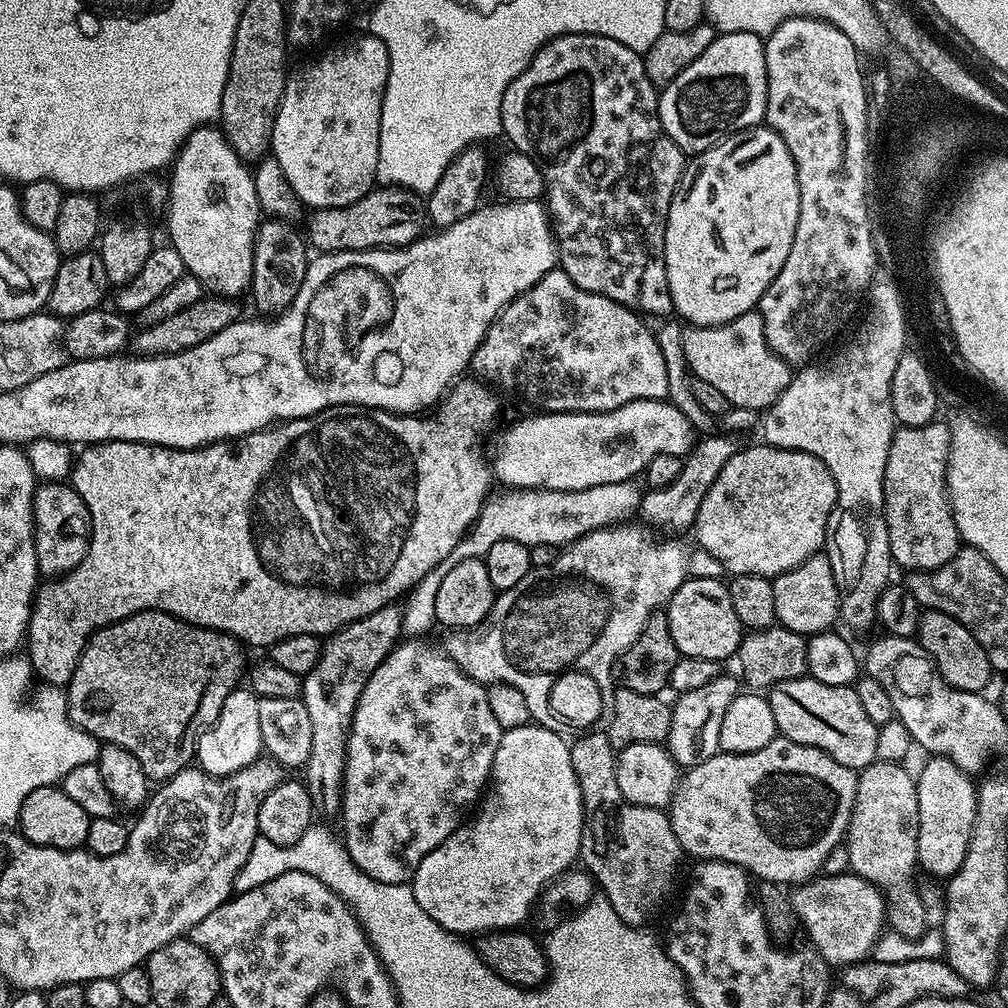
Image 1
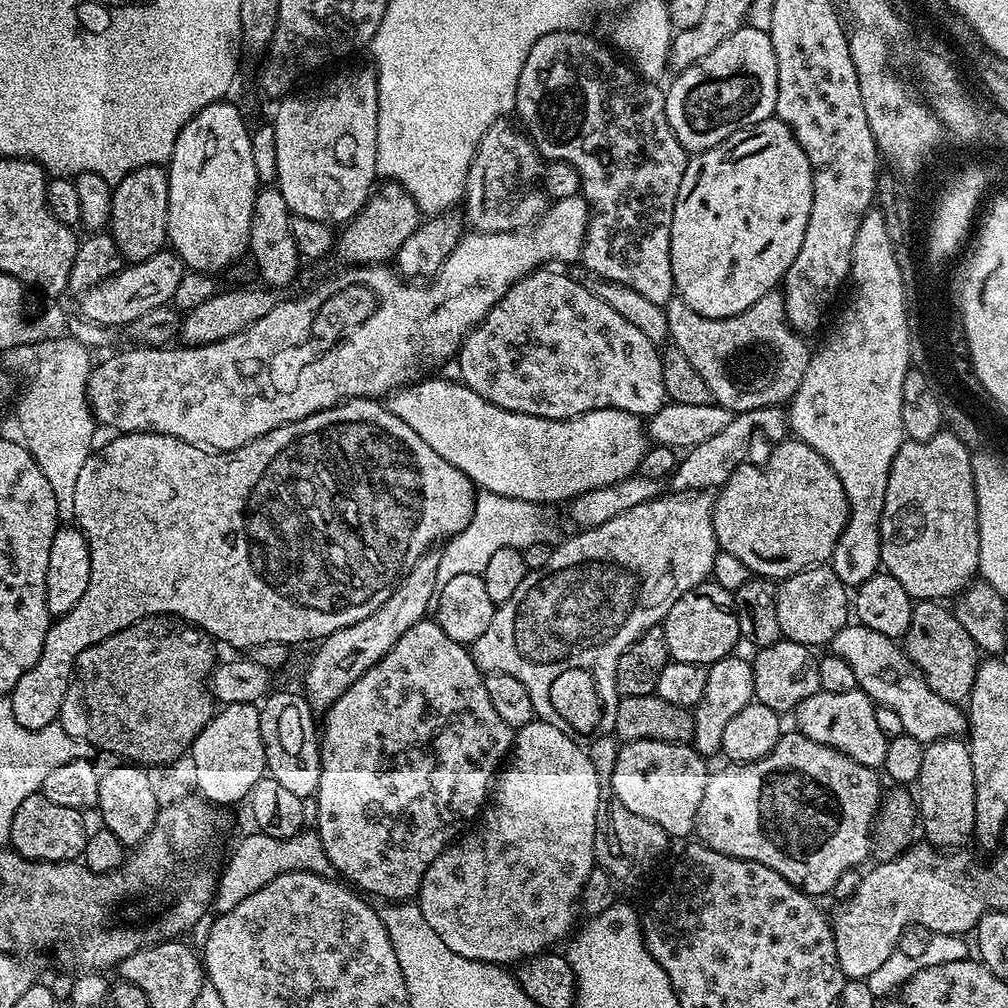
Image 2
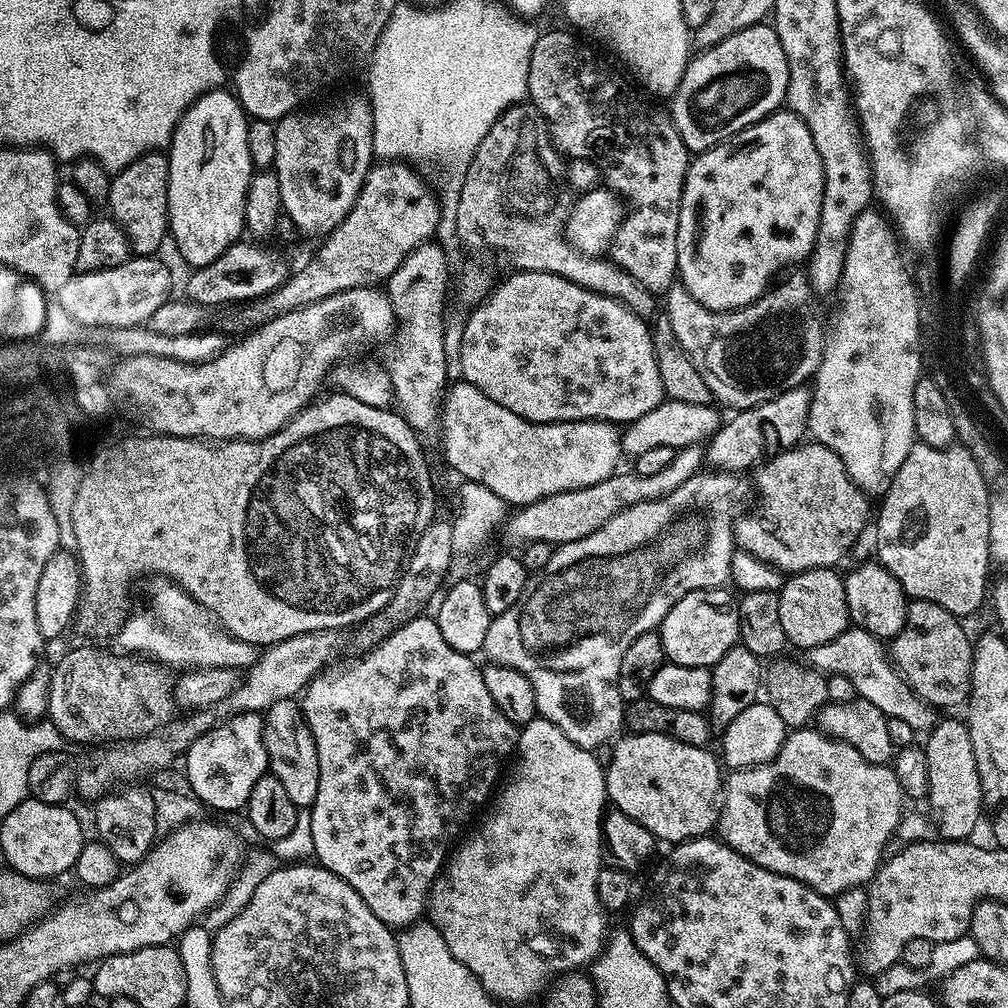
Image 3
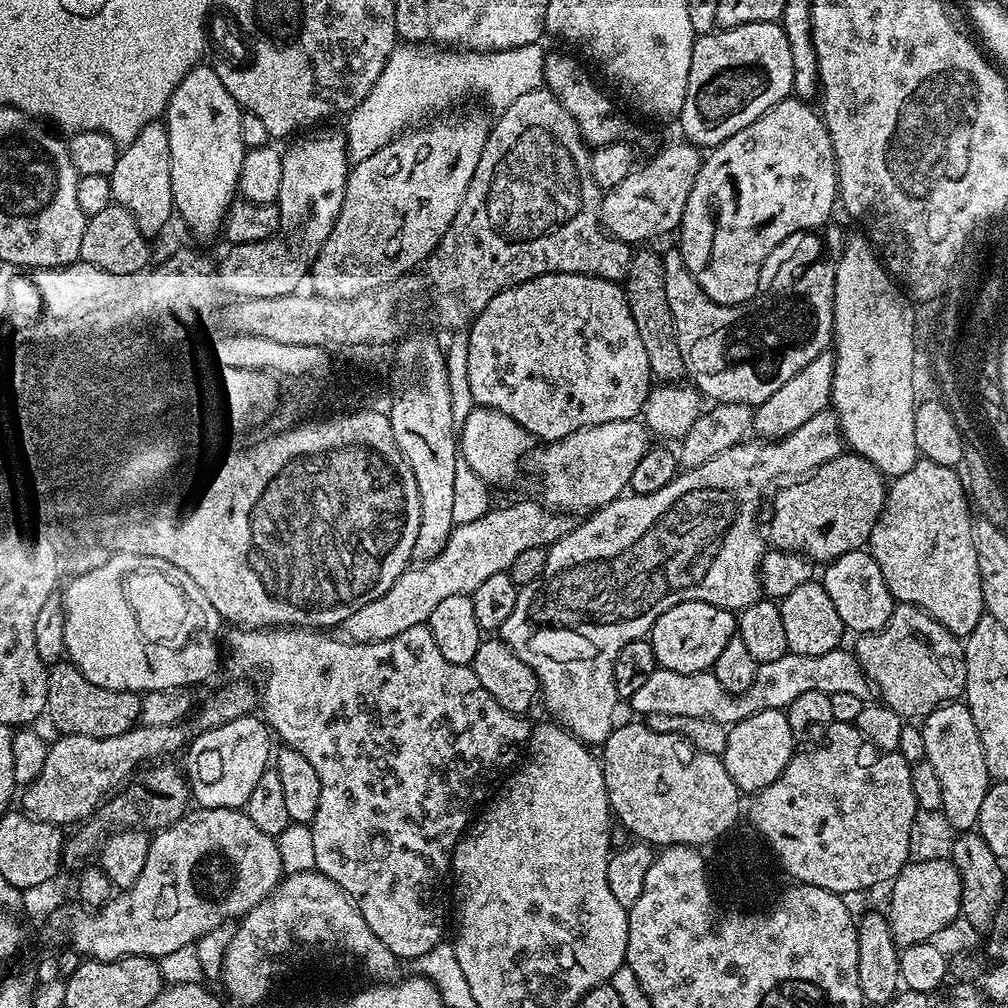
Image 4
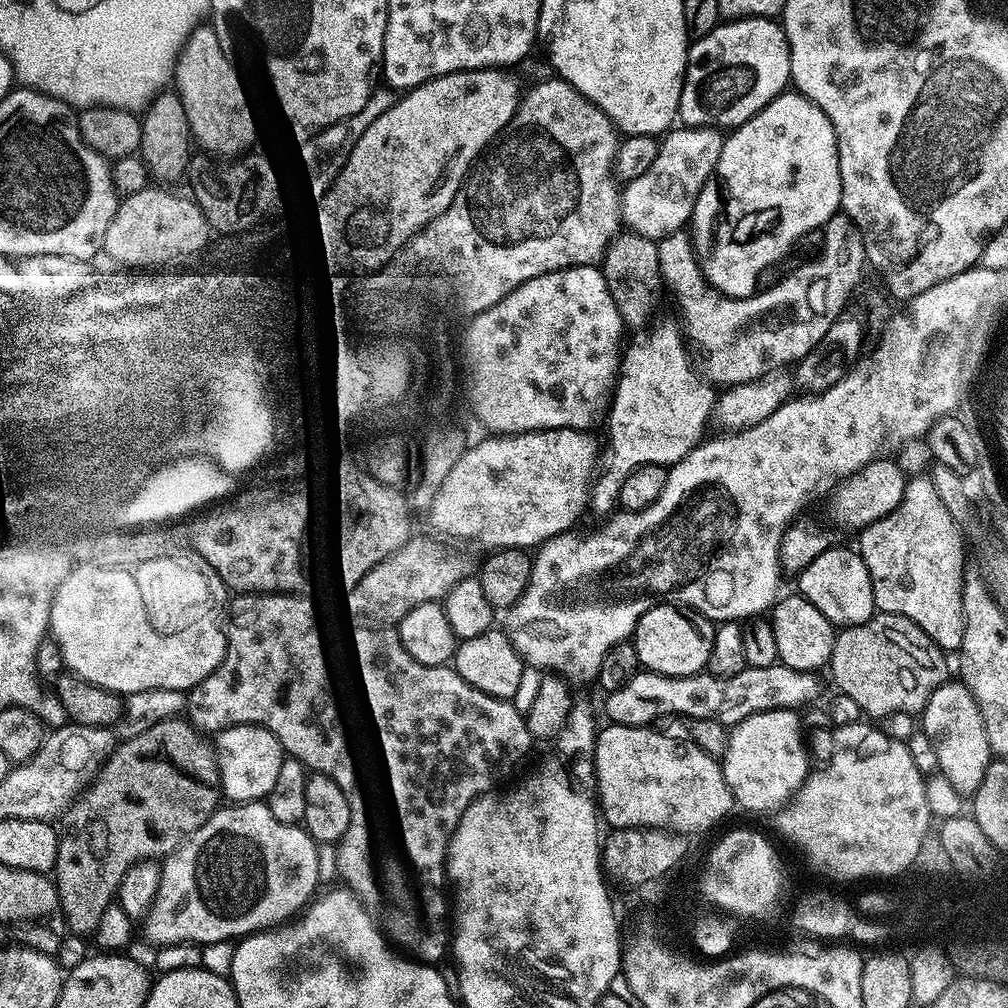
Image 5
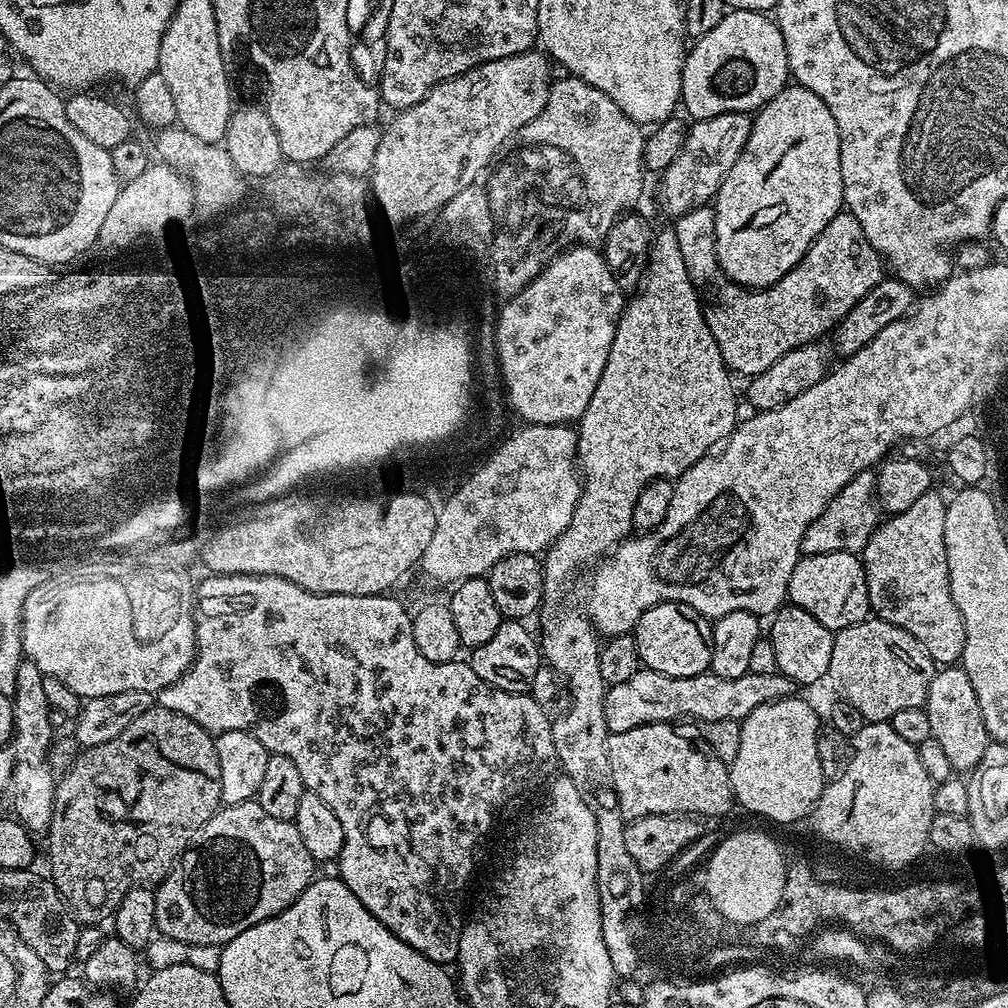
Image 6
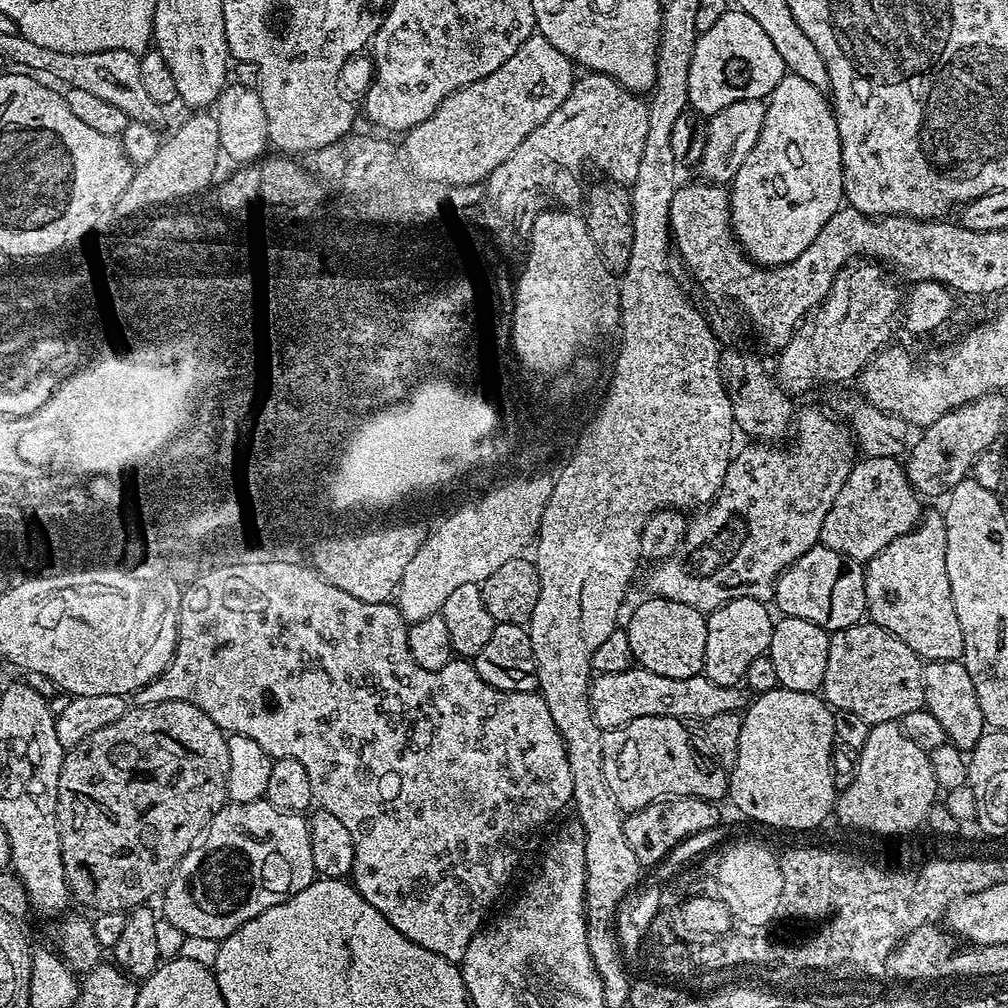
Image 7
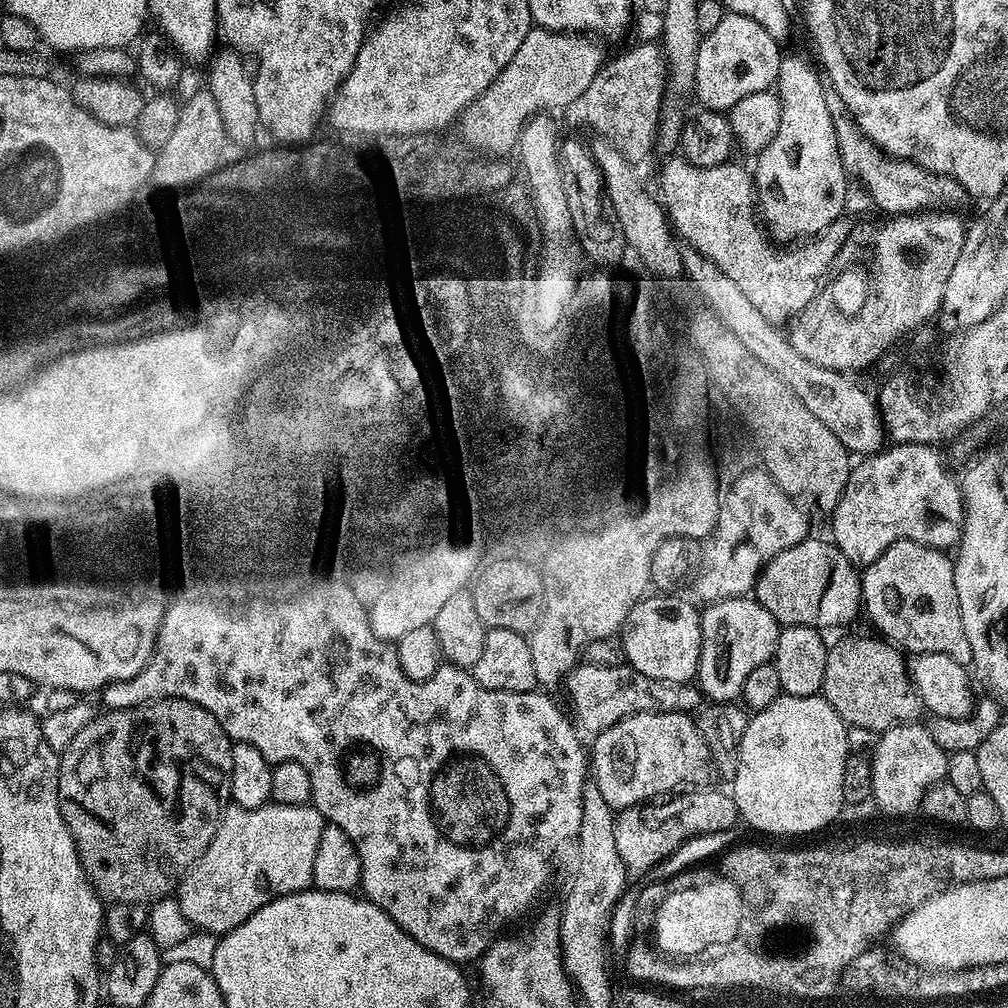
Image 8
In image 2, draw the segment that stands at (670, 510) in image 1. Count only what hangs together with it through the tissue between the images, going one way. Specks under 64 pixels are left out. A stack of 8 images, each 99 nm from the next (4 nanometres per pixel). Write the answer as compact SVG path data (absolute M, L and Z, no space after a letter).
M780 406L733 415L730 426L725 426L717 436L683 453L682 459L676 465L676 471L670 477L671 491L676 494L691 494L719 490L728 481L730 474L738 470L738 466L751 460L763 461L789 432L785 409Z

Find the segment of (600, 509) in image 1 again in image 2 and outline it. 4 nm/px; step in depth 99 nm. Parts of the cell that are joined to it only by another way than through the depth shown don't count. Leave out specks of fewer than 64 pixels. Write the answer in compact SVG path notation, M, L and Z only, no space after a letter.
M477 491L474 514L461 532L451 537L439 549L437 589L446 586L457 574L483 574L490 557L503 548L525 549L534 542L543 544L555 541L556 528L552 525L549 509L542 503L522 501L518 498L503 497L487 491Z

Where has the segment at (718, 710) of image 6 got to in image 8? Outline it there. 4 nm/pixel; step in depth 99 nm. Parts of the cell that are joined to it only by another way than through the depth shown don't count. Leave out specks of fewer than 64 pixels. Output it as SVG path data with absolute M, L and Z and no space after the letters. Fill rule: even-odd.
M583 662L568 674L566 689L572 703L571 715L585 733L605 732L622 718L643 712L695 713L702 704L702 693L695 683L675 684L658 678L646 678L627 663L618 666L594 666ZM576 715L576 716L575 716ZM580 724L581 725L580 725ZM584 728L585 729L584 729Z

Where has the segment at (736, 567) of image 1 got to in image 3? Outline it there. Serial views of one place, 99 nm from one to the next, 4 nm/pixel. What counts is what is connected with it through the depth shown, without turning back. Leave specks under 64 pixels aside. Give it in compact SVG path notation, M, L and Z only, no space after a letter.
M804 442L794 448L787 448L785 452L779 452L777 456L767 457L755 469L756 488L760 491L760 513L757 516L748 516L737 519L736 525L736 548L741 552L749 552L754 554L754 558L762 558L767 564L772 564L775 568L779 568L785 574L795 574L805 572L811 568L830 568L839 565L839 560L851 550L856 544L856 539L864 532L864 527L869 527L870 516L868 520L868 503L869 497L855 484L850 478L850 474L846 470L846 466L842 462L842 458L838 458L838 454L834 454L834 450L830 450L826 446L815 442Z

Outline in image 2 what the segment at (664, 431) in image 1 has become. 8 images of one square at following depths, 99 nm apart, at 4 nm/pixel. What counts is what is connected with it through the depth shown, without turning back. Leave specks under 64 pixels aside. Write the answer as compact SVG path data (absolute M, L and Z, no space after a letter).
M438 378L423 380L390 392L384 404L388 412L406 422L436 454L458 466L477 487L503 497L546 506L552 502L567 503L586 491L610 486L635 475L650 447L643 419L628 411L603 408L568 420L542 419L502 410L462 382Z

